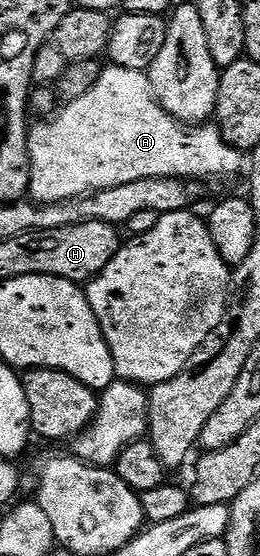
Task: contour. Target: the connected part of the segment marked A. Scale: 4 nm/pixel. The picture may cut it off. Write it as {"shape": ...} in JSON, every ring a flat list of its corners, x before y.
{"shape":[[113,65,103,70,100,81,96,81,96,85,92,85,92,89,88,89,80,101,72,101,53,117,38,121,35,127,33,124,28,134,32,169,29,198,39,205,79,199,82,195,91,195,100,189,112,189,128,185,128,181,144,181,148,177,207,181,230,179,244,171,243,152,228,145,217,126,178,122,158,104,147,72,120,69]]}

